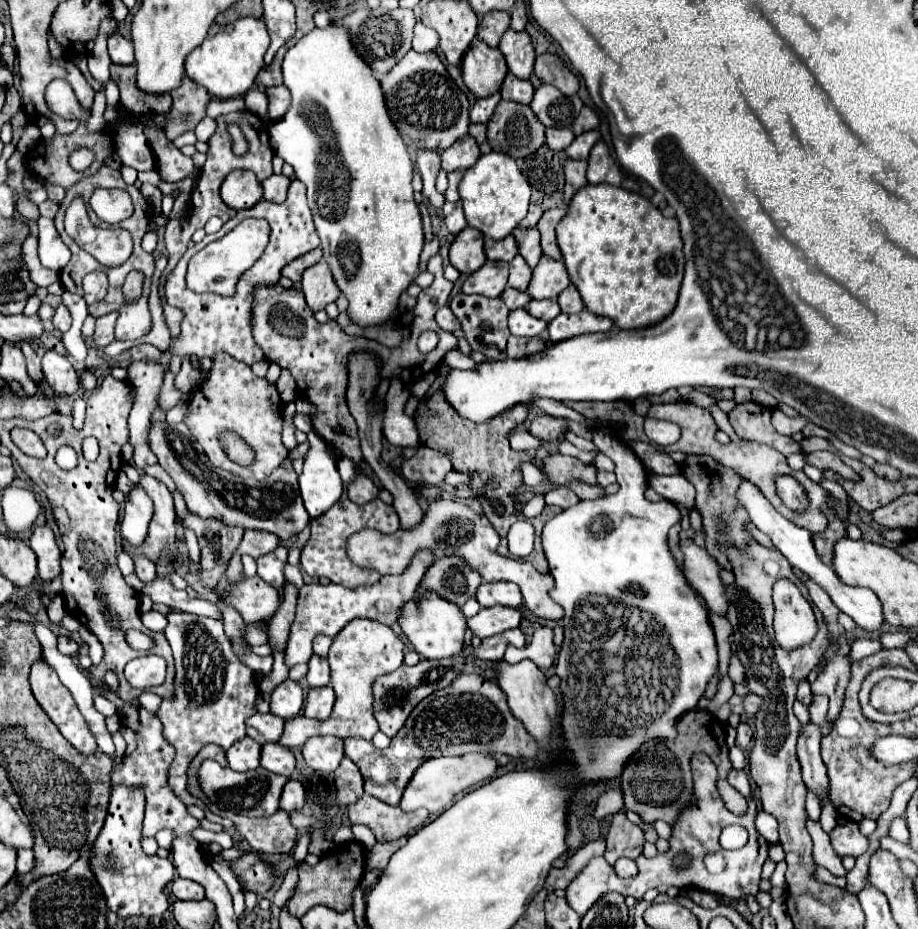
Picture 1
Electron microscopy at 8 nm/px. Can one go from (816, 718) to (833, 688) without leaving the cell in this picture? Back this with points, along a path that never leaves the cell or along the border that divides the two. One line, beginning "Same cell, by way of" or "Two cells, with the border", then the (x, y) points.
Two cells, with the border (814, 695), (828, 696), (828, 721), (831, 724)

